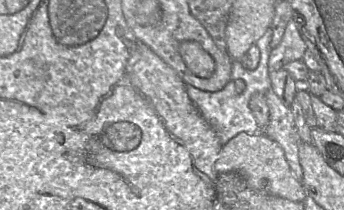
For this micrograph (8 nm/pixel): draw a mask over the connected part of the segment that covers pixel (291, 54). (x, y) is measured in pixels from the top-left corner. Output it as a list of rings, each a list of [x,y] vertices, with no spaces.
[[[291,19],[285,28],[282,40],[270,52],[269,72],[283,68],[285,64],[291,61],[301,60],[306,50],[307,46],[299,33],[297,25]]]

